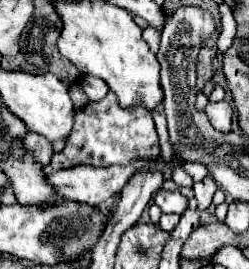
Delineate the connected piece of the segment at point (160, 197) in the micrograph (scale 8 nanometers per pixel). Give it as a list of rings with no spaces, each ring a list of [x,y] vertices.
[[[158,190],[154,196],[154,204],[162,210],[162,212],[176,212],[182,214],[188,208],[188,200],[176,190],[176,192],[168,192],[168,190]]]

